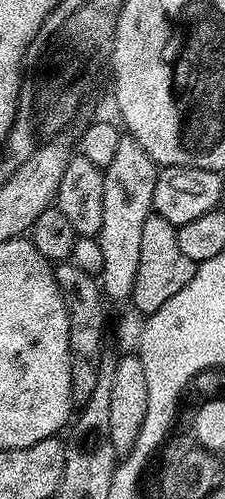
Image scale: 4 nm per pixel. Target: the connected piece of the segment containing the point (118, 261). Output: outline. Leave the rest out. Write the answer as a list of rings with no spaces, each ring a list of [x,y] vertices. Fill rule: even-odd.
[[[130,137],[120,138],[117,153],[103,173],[105,181],[105,213],[97,241],[101,245],[101,286],[104,296],[115,303],[127,303],[131,298],[133,281],[137,281],[137,265],[141,262],[141,232],[145,217],[153,214],[153,189],[160,168]]]

